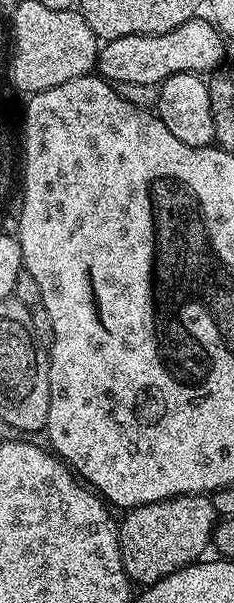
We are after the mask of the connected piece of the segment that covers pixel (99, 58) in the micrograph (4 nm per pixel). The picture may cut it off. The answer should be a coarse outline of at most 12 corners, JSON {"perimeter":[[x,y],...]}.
{"perimeter":[[207,18],[107,40],[95,70],[113,85],[159,85],[212,59]]}

